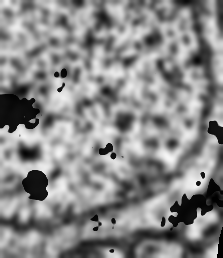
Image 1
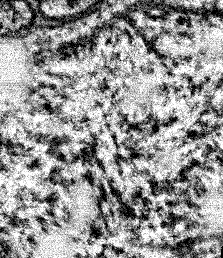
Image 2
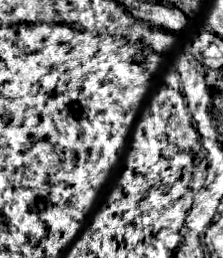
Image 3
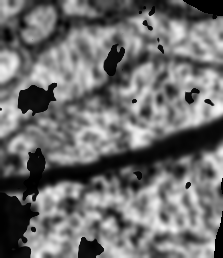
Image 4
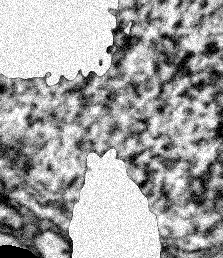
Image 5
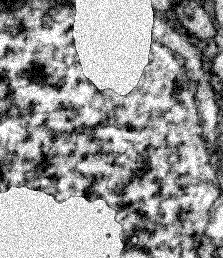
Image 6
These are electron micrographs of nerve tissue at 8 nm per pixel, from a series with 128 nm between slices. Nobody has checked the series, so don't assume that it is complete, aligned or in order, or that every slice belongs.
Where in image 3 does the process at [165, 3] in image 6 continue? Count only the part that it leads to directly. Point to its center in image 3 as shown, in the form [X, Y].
[170, 19]

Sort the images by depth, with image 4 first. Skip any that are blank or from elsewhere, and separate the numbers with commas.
4, 1, 2, 3, 6, 5

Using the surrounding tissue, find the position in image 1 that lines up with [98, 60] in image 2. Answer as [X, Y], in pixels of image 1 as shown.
[86, 190]

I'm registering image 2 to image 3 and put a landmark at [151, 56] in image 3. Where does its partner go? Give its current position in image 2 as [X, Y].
[74, 46]

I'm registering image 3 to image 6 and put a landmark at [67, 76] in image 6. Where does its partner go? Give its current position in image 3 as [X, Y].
[81, 93]

